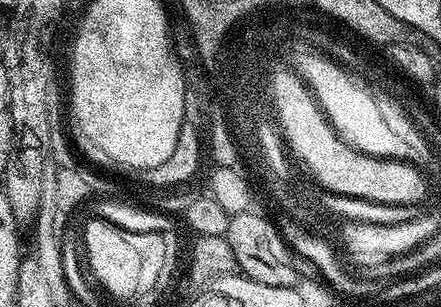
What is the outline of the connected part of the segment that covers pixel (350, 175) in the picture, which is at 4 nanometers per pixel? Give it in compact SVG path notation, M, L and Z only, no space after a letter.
M280 81L280 132L282 140L296 145L296 153L316 169L316 177L329 185L332 191L343 194L360 193L362 199L378 199L379 201L398 203L401 207L416 205L422 199L424 186L422 177L411 166L399 160L388 160L384 157L372 157L361 153L354 146L348 145L333 129L331 122L325 117L312 90L298 93L296 89L302 83Z

